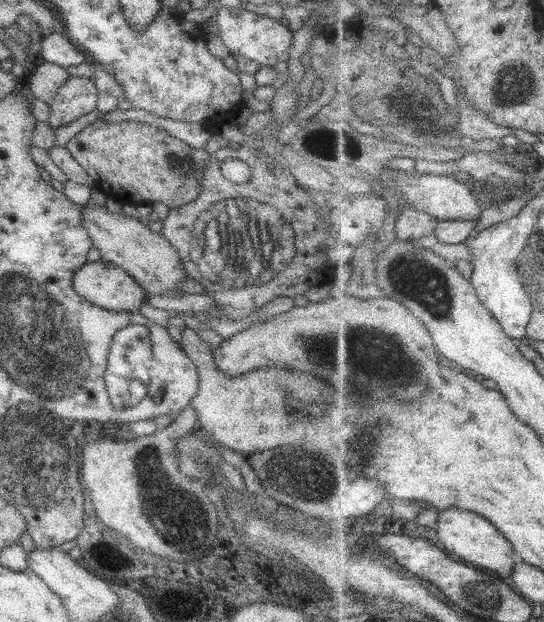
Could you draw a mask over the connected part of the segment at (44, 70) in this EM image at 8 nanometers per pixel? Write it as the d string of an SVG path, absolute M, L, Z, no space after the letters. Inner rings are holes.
M44 62L28 76L25 89L36 100L48 103L68 78L69 75L64 68Z

